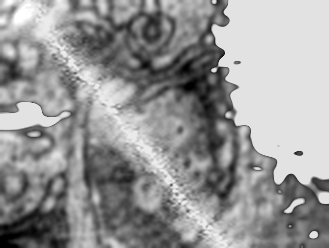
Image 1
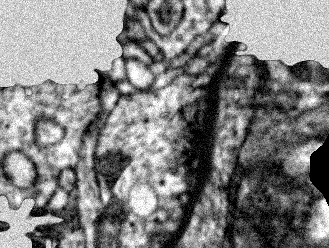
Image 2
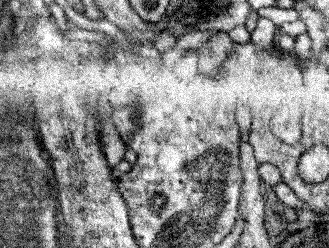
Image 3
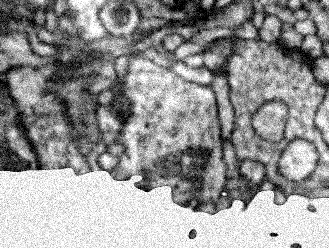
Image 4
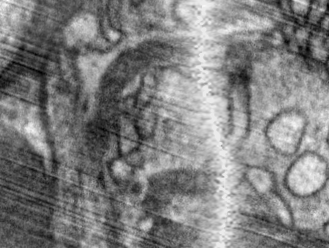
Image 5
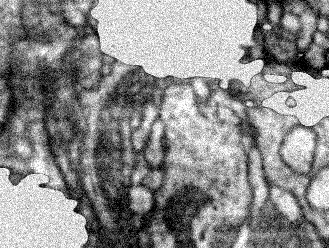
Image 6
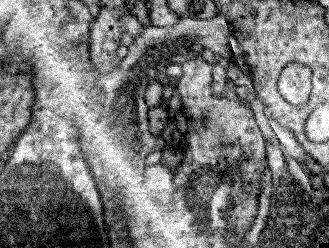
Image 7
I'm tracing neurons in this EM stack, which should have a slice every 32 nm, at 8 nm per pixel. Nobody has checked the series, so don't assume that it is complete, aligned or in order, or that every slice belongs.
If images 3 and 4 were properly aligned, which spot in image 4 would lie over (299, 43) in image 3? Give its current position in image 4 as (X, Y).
(306, 41)

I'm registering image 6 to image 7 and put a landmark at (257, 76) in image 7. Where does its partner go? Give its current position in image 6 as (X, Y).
(262, 140)

